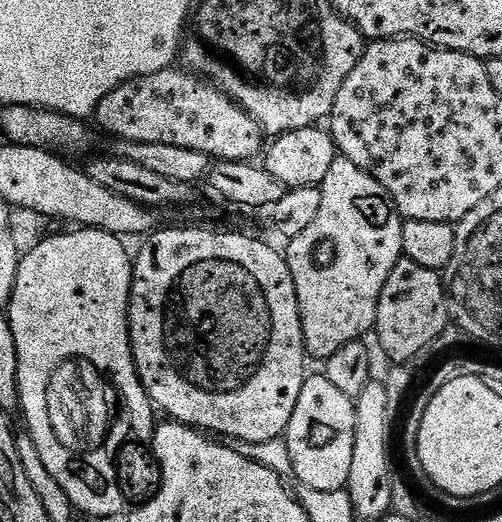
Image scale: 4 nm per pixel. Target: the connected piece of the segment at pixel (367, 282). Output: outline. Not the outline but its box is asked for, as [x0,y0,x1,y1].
[286,157,404,361]

